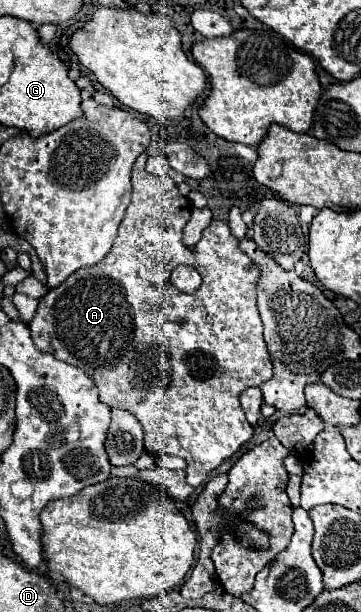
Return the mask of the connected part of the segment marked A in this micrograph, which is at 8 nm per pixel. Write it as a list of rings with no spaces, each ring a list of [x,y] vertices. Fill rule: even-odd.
[[[141,154],[133,166],[131,204],[107,258],[95,266],[79,268],[59,288],[51,288],[39,300],[29,330],[37,348],[83,368],[95,380],[101,402],[127,410],[141,422],[147,452],[185,458],[187,482],[203,486],[213,470],[253,436],[239,394],[273,376],[257,310],[259,270],[239,250],[239,240],[231,236],[223,220],[213,220],[203,232],[197,250],[187,250],[183,246],[183,226],[189,222],[189,200],[177,192],[169,176],[147,174],[145,162],[147,154]],[[181,264],[193,266],[203,278],[203,284],[193,294],[179,292],[169,280],[171,270]]]

